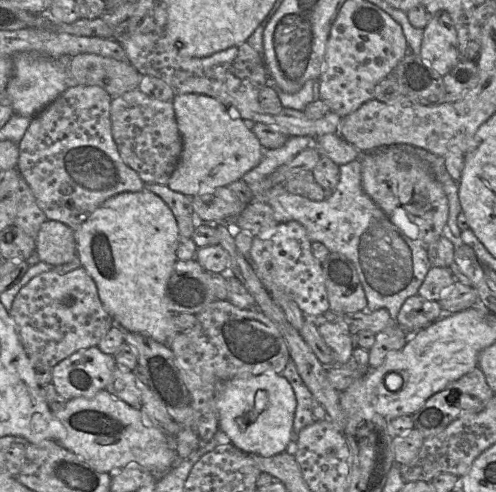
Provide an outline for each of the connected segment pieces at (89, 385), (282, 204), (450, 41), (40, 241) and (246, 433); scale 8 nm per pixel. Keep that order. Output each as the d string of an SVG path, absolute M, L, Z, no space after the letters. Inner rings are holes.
M97 346L76 351L52 368L52 384L65 398L92 398L106 388L116 361Z
M355 159L339 167L339 182L330 197L312 201L289 193L283 185L273 187L266 196L278 223L296 221L306 230L311 242L324 244L330 252L344 255L354 265L366 299L366 310L387 309L397 322L403 303L418 294L418 289L432 267L426 247L410 238L365 193L361 181L361 163Z
M447 12L436 13L424 28L420 57L441 76L459 61L457 33ZM439 18L447 28L441 25Z
M46 220L36 238L36 255L52 266L73 261L78 257L75 231L60 221Z
M262 373L248 378L227 381L217 397L216 408L219 430L225 433L230 443L247 454L270 457L285 451L291 438L296 398L289 382L280 374Z

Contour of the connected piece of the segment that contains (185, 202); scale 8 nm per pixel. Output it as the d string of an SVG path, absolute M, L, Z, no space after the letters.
M145 183L144 189L158 195L169 206L177 220L180 242L181 238L191 238L194 229L202 223L195 216L191 197L156 183Z

